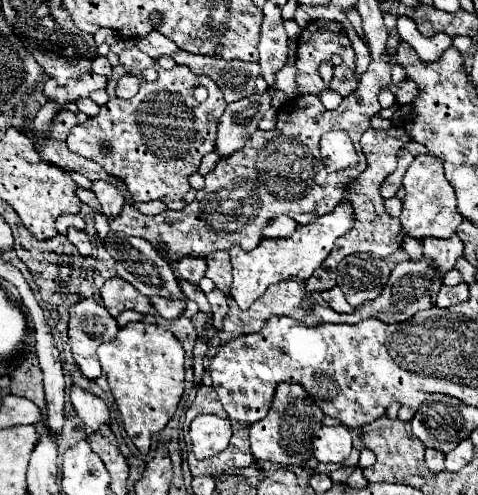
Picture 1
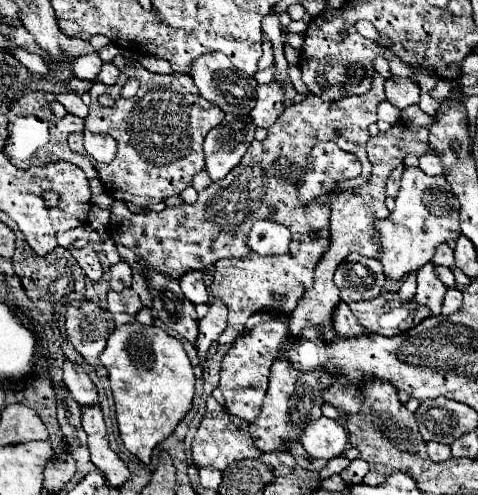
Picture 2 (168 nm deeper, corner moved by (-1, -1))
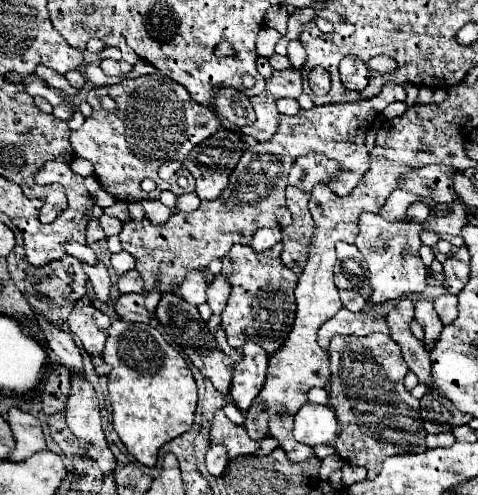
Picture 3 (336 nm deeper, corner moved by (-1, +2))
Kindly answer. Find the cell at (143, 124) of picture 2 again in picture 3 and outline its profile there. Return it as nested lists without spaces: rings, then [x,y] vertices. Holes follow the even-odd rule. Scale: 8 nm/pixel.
[[[143,75],[139,79],[125,79],[111,87],[93,87],[87,91],[87,103],[93,107],[93,115],[85,119],[85,123],[71,133],[71,147],[77,157],[83,157],[93,163],[95,177],[103,185],[107,193],[111,193],[117,201],[143,201],[143,199],[159,199],[161,191],[173,191],[175,195],[193,191],[193,177],[187,169],[179,169],[175,179],[163,181],[157,175],[157,169],[167,159],[159,157],[159,153],[181,153],[191,151],[201,141],[209,139],[219,127],[217,115],[197,105],[189,99],[189,93],[175,81],[165,79],[161,75]],[[109,95],[117,103],[117,111],[105,111],[99,105],[99,99]],[[185,175],[189,185],[183,189],[177,185],[177,177]],[[151,179],[157,183],[153,193],[141,191],[141,181]]]

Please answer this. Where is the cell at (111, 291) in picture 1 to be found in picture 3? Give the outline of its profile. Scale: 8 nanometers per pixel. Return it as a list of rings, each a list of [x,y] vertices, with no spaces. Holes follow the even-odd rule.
[[[135,293],[121,295],[115,303],[115,311],[123,321],[131,321],[131,323],[149,323],[155,317],[155,313],[149,313],[145,309],[143,295],[135,295]]]

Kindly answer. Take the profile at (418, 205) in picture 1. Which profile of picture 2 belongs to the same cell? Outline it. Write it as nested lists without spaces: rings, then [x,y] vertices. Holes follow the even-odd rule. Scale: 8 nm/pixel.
[[[419,166],[405,168],[401,178],[401,190],[395,198],[395,210],[389,218],[379,220],[375,226],[381,236],[379,262],[383,264],[387,278],[403,278],[411,270],[419,270],[427,264],[435,248],[443,242],[457,240],[459,230],[459,200],[451,192],[451,186],[443,176],[429,176]]]

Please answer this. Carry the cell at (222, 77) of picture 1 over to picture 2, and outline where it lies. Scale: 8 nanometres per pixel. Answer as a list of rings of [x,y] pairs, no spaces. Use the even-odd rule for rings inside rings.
[[[223,52],[203,54],[197,60],[193,60],[193,68],[189,72],[201,92],[203,98],[215,102],[223,112],[229,114],[249,114],[253,110],[253,100],[257,100],[257,82],[253,76],[245,76],[243,72],[237,72],[233,68],[231,60]]]

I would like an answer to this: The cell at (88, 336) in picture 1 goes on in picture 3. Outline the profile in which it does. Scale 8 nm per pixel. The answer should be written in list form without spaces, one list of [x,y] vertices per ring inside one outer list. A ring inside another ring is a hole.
[[[79,301],[73,307],[67,323],[71,327],[71,333],[81,339],[85,351],[91,357],[101,357],[111,319],[105,313],[101,313],[97,307],[93,307],[91,303]]]

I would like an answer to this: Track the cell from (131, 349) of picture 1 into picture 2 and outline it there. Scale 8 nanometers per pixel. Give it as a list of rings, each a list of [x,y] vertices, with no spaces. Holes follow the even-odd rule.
[[[131,322],[113,330],[99,360],[109,370],[121,440],[131,454],[149,464],[153,448],[175,430],[195,394],[195,376],[183,342],[161,328]]]

